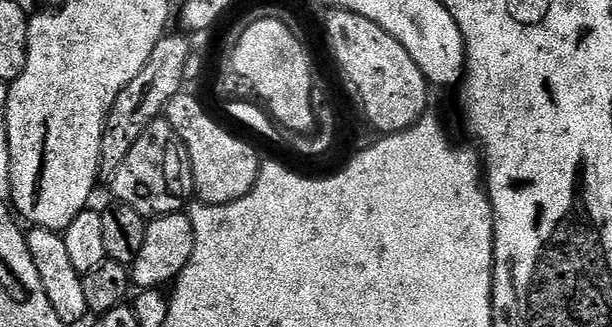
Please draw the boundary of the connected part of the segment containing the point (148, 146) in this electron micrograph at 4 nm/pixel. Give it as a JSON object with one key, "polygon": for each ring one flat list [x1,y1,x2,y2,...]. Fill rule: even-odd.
{"polygon":[[166,119,148,123,122,156,119,169,111,176,111,192,115,195,112,197,118,203,146,218,170,216,180,211,179,195,183,192,183,180,185,184,185,156]]}

